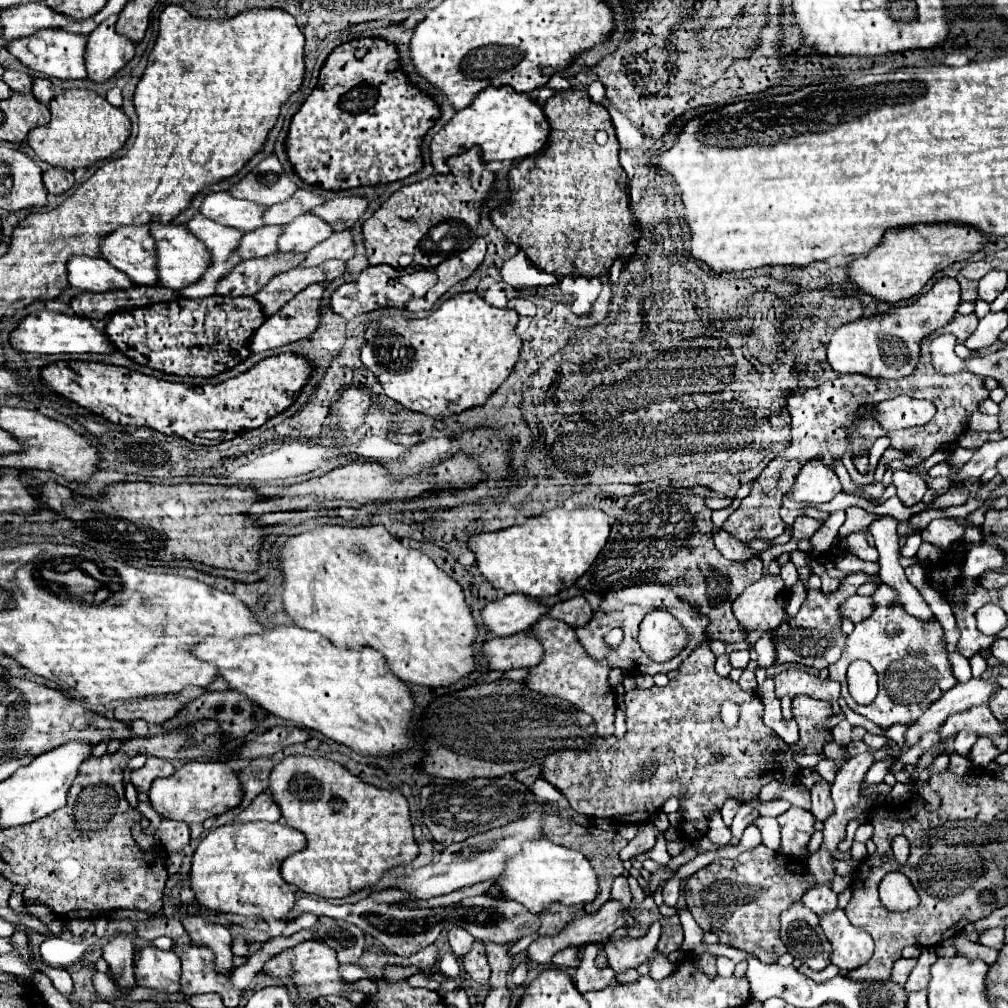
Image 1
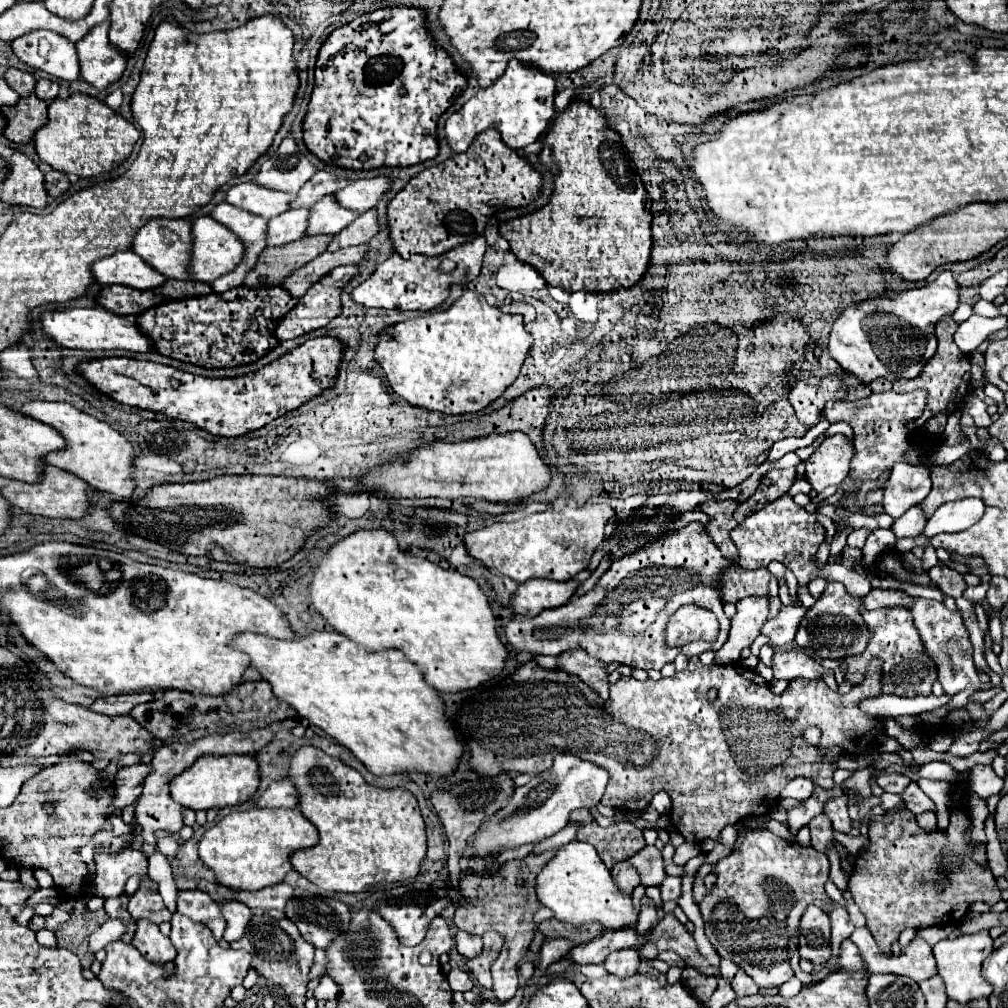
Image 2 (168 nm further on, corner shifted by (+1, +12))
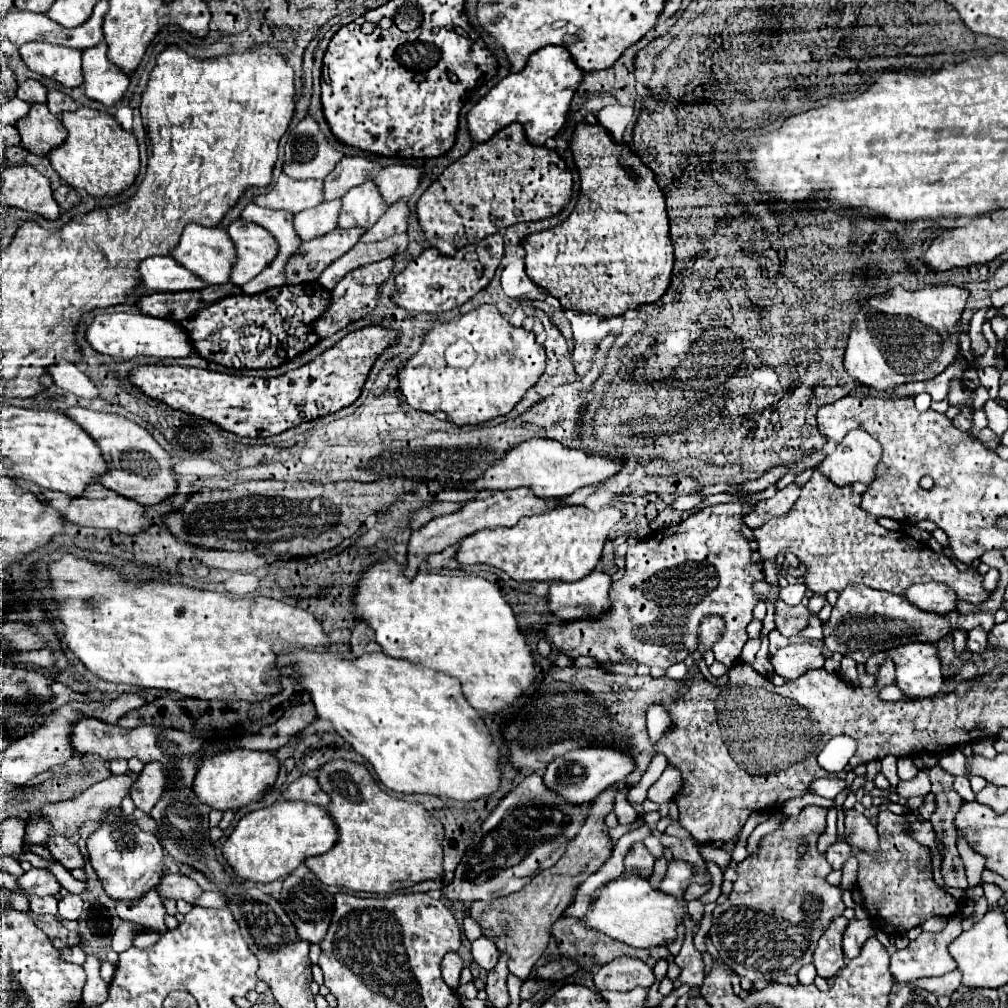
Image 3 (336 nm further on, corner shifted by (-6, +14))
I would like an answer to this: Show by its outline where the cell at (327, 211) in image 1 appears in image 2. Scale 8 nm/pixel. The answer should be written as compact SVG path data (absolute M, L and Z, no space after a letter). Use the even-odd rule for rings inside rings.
M388 176L364 178L364 180L354 180L350 186L336 192L334 196L342 206L362 214L362 212L374 208L378 204L378 200L382 198L382 194L390 190L390 186L392 186L392 180Z

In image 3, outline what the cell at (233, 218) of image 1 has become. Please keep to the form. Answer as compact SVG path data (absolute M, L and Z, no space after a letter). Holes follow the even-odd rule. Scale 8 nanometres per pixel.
M285 174L279 176L277 184L267 194L253 196L253 202L263 208L301 212L321 204L323 180L293 180Z

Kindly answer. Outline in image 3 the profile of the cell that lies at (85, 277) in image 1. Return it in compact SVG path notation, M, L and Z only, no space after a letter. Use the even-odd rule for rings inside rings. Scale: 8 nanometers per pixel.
M151 256L141 260L137 274L139 286L151 292L181 292L205 288L205 282L201 282L195 274L189 274L189 270L173 262L173 258L169 256Z

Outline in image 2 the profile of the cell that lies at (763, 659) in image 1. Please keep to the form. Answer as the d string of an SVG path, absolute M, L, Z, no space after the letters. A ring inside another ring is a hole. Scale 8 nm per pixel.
M782 606L778 618L766 620L762 626L762 634L769 637L769 644L772 647L783 646L792 642L796 636L796 630L800 626L800 620L806 616L804 606Z

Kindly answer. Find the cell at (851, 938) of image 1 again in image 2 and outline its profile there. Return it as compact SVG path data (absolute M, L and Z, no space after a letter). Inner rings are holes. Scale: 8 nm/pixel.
M856 928L850 940L862 952L862 958L872 974L898 974L908 976L914 982L922 982L938 974L932 948L920 936L916 936L906 948L902 948L900 956L886 956L884 952L880 952L868 928Z

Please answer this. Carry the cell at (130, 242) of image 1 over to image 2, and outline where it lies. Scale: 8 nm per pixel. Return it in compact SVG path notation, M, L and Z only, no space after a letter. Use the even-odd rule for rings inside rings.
M158 218L158 220L150 220L144 228L138 230L138 234L134 236L134 246L132 250L142 256L150 266L154 266L160 274L164 274L166 278L174 278L174 280L190 280L190 256L192 256L192 234L190 234L192 222L188 218L182 220L166 220L166 218Z

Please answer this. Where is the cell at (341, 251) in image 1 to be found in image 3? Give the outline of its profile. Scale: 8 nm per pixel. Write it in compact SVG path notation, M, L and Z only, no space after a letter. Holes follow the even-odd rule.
M399 200L391 204L385 210L385 214L379 218L379 222L375 222L369 230L365 230L359 242L377 242L395 234L403 234L407 230L407 214L409 214L407 200Z

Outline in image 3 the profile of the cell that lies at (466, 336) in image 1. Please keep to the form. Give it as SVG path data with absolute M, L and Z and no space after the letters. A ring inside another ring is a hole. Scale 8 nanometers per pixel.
M481 304L475 310L451 320L435 322L431 330L425 332L419 350L403 360L397 376L399 388L409 406L415 410L429 412L441 420L463 424L481 424L495 416L503 416L513 410L513 406L523 398L523 394L539 380L545 370L545 348L535 342L535 334L523 326L513 326L493 304Z

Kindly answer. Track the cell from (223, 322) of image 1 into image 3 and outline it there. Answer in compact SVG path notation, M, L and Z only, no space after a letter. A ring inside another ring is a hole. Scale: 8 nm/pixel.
M317 282L299 284L299 286L279 286L279 288L265 290L261 294L253 294L253 296L247 296L247 294L227 296L227 298L221 298L209 306L205 306L191 318L187 318L183 322L183 328L189 334L195 354L199 354L201 358L205 358L209 362L215 362L215 364L221 364L227 368L235 368L235 370L275 368L275 366L295 358L297 354L305 352L319 340L311 328L311 322L315 322L325 312L325 306L329 306L329 296L331 294L325 288L317 286Z

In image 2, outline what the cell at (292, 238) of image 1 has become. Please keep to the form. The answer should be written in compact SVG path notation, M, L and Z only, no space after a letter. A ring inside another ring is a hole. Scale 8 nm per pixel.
M334 194L324 196L310 208L310 220L308 220L308 236L316 234L336 234L350 226L358 218L358 212L344 208L338 204Z

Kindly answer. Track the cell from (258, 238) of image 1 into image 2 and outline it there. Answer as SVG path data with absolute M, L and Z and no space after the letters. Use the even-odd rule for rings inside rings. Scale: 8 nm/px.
M308 208L288 210L268 222L268 246L282 246L306 236Z

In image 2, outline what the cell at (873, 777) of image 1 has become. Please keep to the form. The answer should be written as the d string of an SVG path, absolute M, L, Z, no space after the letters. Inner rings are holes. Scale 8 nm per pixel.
M872 610L872 612L866 612L864 616L870 632L872 632L872 640L870 644L866 646L864 654L858 654L858 656L852 656L852 658L844 658L848 662L848 672L846 672L846 680L852 682L854 686L862 682L864 678L864 670L866 670L866 664L872 660L872 658L880 658L882 660L882 666L884 666L884 676L882 676L882 692L890 692L890 678L892 678L892 690L894 690L894 680L912 680L916 678L916 696L928 696L932 692L932 684L936 680L936 666L934 662L930 660L930 656L926 654L926 648L920 640L920 634L914 626L914 620L912 620L912 614L906 612L906 610Z

